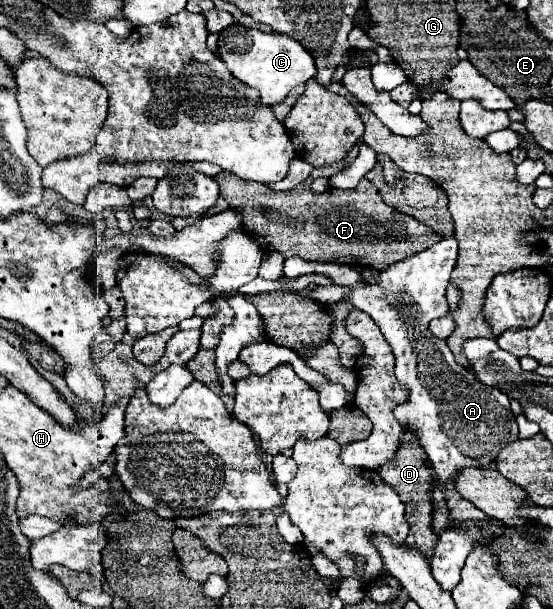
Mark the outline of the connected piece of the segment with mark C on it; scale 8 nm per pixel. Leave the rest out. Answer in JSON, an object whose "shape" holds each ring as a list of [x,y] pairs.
{"shape":[[[238,23],[218,33],[218,55],[236,79],[260,93],[260,103],[264,103],[264,107],[282,103],[296,85],[306,83],[316,75],[312,55],[298,41],[276,33],[266,35]]]}

